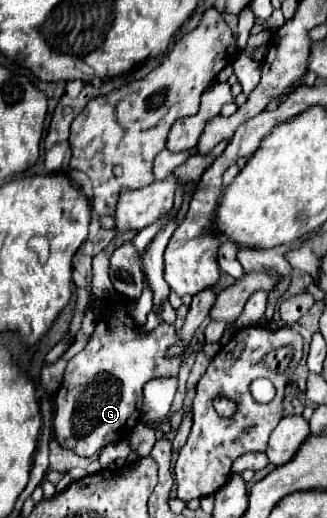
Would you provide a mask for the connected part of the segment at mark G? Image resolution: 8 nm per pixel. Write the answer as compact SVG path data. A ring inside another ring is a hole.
M110 315L108 319L100 319L96 323L94 335L86 343L86 347L76 353L66 367L64 381L56 393L56 413L54 413L54 437L60 447L72 449L80 457L94 457L100 447L122 441L128 431L132 431L140 419L142 407L142 389L150 379L170 377L178 373L180 357L166 359L166 349L176 341L174 325L160 323L152 333L140 335L138 325L130 315Z

